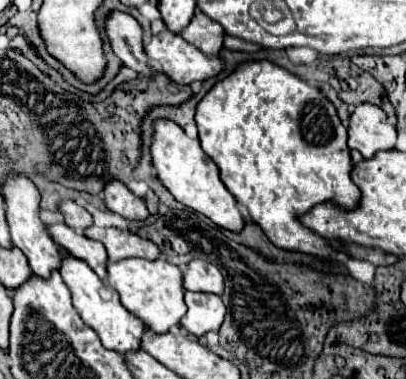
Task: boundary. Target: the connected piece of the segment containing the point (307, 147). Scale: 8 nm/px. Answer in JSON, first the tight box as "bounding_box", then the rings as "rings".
{"bounding_box":[196,60,360,258],"rings":[[[268,60],[242,62],[198,102],[196,126],[202,150],[218,164],[226,188],[278,248],[330,258],[328,240],[306,230],[296,218],[326,200],[356,208],[360,198],[350,180],[346,128],[324,92]]]}

